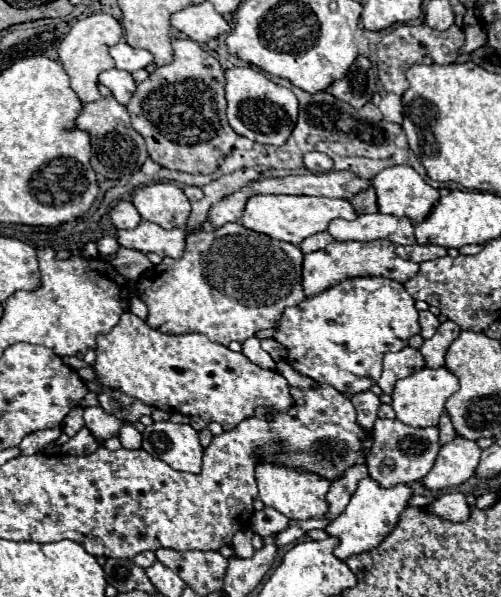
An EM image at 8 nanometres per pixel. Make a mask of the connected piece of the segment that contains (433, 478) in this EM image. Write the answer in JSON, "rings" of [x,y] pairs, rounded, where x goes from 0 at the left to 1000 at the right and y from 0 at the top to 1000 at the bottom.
{"rings":[[[910,730],[898,744],[882,747],[866,784],[842,804],[846,814],[854,814],[858,821],[918,814],[950,791],[958,757],[962,754],[946,737]]]}

